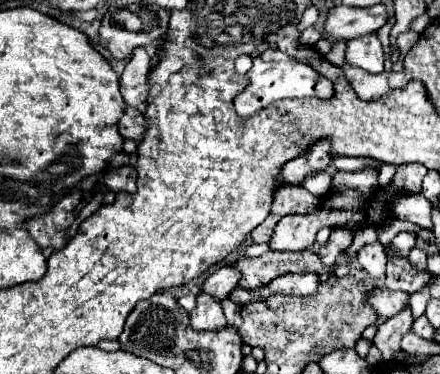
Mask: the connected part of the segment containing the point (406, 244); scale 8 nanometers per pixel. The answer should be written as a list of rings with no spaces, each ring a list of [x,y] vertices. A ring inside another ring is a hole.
[[[399,232],[393,240],[391,240],[391,244],[393,244],[393,250],[395,250],[395,254],[401,254],[401,256],[409,256],[409,250],[415,246],[415,236],[411,234],[411,232]]]

